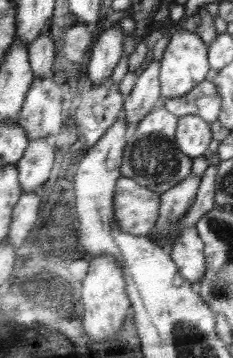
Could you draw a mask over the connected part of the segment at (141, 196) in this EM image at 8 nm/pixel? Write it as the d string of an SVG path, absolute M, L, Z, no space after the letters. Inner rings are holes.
M122 176L116 182L116 222L129 234L146 236L159 220L160 194L141 187L136 179Z

